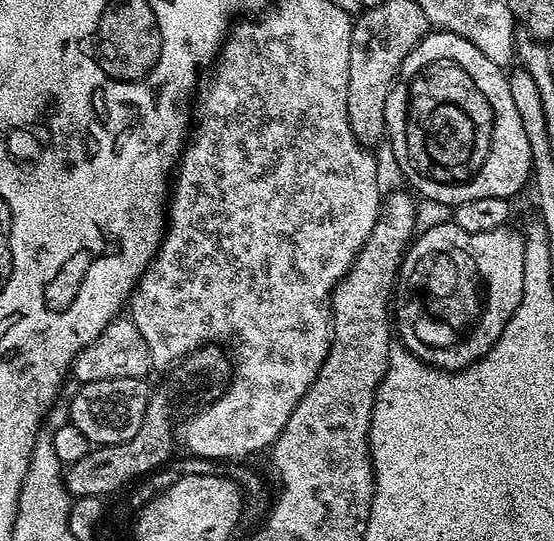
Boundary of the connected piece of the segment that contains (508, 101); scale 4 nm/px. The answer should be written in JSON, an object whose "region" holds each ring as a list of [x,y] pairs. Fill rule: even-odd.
{"region":[[[442,31],[428,32],[427,36],[409,51],[409,55],[403,60],[402,65],[407,69],[419,69],[423,61],[435,61],[435,57],[455,57],[475,81],[479,81],[479,89],[491,97],[491,105],[495,105],[495,149],[491,149],[491,161],[487,161],[487,169],[471,181],[471,185],[463,185],[463,189],[451,189],[451,185],[435,185],[435,181],[423,181],[423,177],[415,177],[411,173],[411,165],[407,165],[407,145],[403,145],[403,125],[387,125],[385,134],[386,144],[391,144],[391,153],[395,156],[395,165],[401,174],[402,180],[411,188],[415,188],[420,198],[428,201],[436,201],[448,207],[454,207],[465,203],[469,199],[489,199],[490,197],[514,198],[514,193],[519,193],[523,188],[528,188],[533,177],[531,167],[531,148],[529,147],[529,135],[521,127],[521,115],[517,115],[517,106],[513,103],[513,95],[509,95],[508,74],[497,63],[489,63],[469,39],[461,39],[461,35],[444,33]]]}

